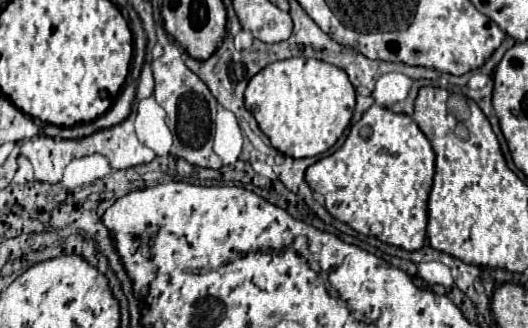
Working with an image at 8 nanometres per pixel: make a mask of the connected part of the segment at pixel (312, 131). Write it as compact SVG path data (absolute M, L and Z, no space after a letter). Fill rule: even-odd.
M284 59L266 65L260 73L256 73L246 87L246 109L256 117L262 133L270 139L272 147L282 155L302 159L314 157L328 151L346 131L356 105L356 91L348 79L348 75L320 59Z

